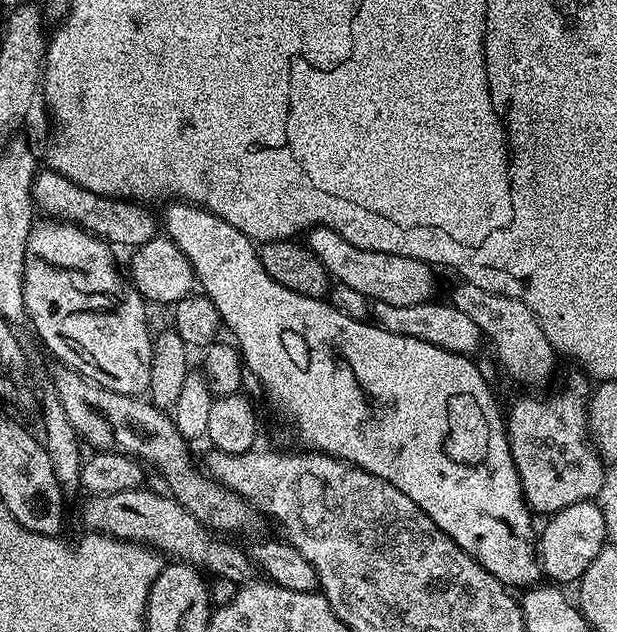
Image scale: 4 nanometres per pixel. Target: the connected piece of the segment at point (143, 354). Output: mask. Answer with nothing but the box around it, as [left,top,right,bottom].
[23,218,154,396]

